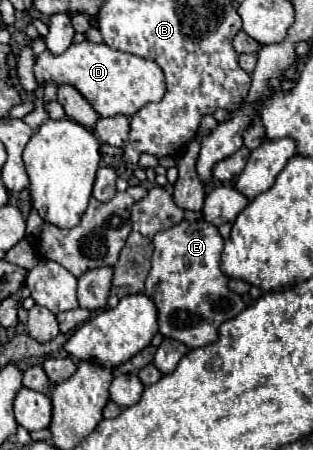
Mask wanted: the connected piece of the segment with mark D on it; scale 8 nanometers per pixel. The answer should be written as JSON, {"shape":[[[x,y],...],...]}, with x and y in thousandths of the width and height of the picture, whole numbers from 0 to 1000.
{"shape":[[[256,93],[230,98],[204,120],[166,124],[153,111],[115,133],[109,147],[115,178],[141,182],[179,182],[192,187],[230,187],[319,258],[422,258],[454,236],[479,227],[511,227],[530,204],[530,182],[518,151],[466,129],[364,111],[339,98],[294,98],[294,93]]]}

